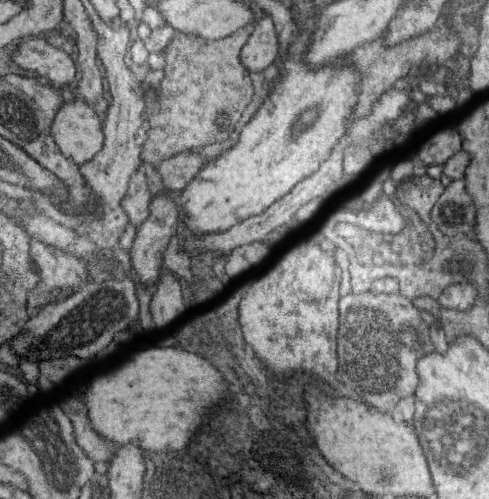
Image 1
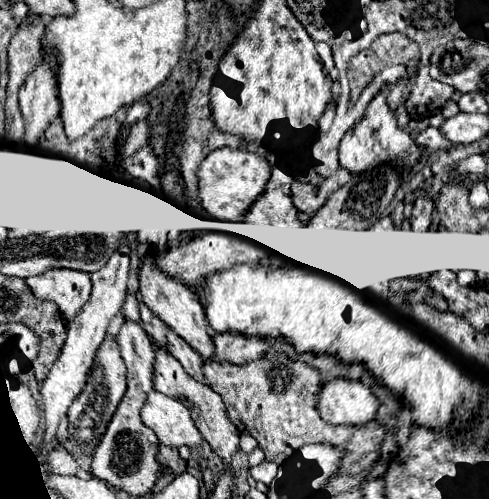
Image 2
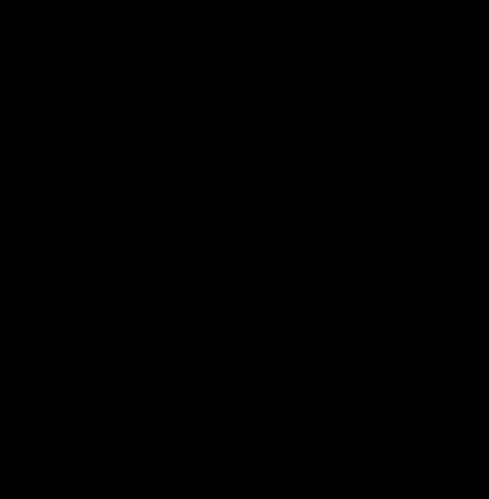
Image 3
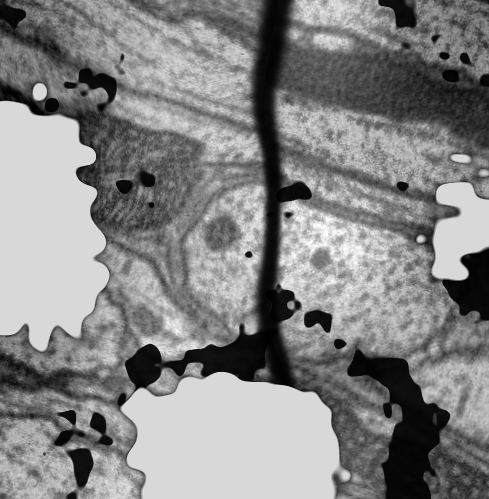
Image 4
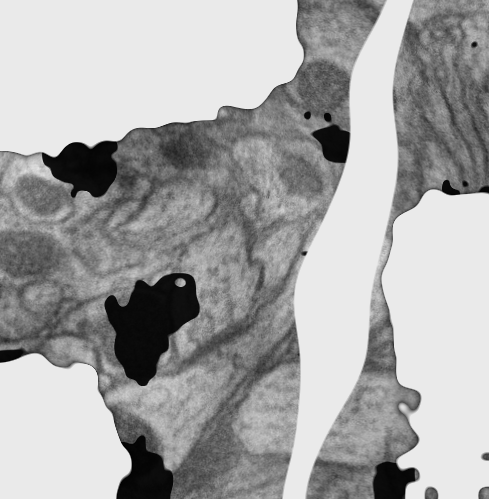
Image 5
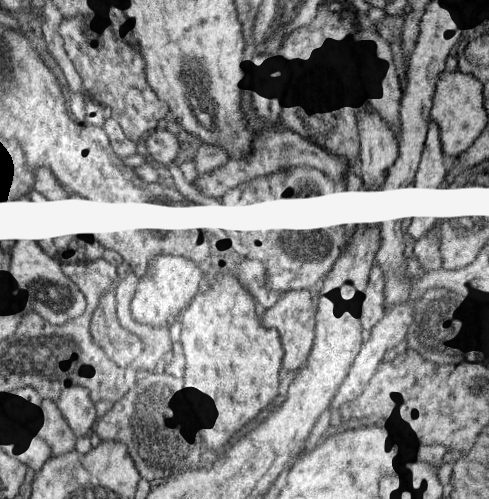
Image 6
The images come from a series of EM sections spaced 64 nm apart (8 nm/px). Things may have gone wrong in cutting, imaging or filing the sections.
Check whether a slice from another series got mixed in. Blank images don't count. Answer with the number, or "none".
4

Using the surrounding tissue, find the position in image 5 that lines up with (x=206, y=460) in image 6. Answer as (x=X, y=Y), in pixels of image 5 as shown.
(x=173, y=364)

